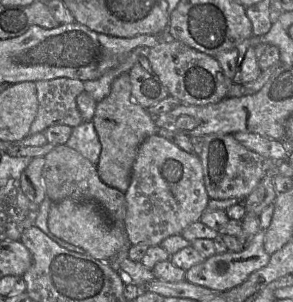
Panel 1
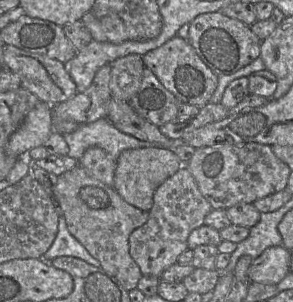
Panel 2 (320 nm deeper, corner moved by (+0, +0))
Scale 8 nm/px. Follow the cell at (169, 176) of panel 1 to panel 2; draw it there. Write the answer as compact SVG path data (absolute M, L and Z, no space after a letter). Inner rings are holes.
M186 165L166 179L154 193L147 222L135 229L129 238L130 255L140 267L142 275L160 278L167 268L177 263L180 254L188 249L190 233L205 225L204 220L212 209Z

